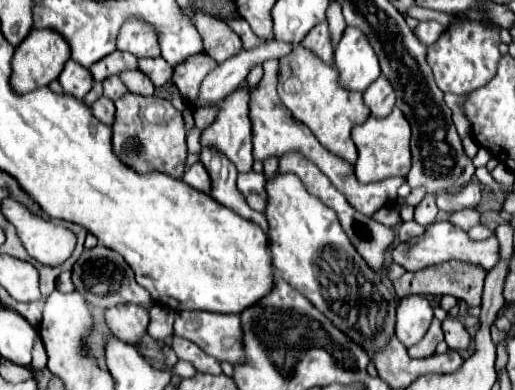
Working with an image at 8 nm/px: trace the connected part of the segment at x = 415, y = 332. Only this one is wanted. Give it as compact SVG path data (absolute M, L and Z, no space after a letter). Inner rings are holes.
M420 294L404 296L396 310L396 338L406 346L420 342L432 322L432 304Z

